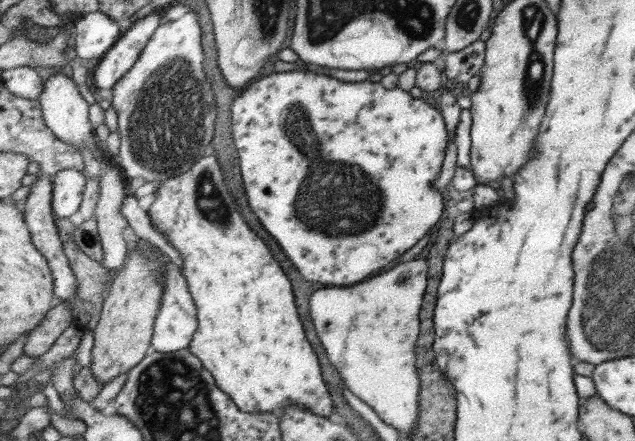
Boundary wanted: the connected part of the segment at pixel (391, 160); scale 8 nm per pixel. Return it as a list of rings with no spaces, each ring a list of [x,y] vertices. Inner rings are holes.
[[[303,70],[268,71],[239,92],[232,107],[232,129],[248,205],[265,229],[279,239],[305,279],[333,285],[366,281],[367,275],[385,269],[413,249],[439,223],[446,212],[446,199],[443,191],[435,189],[435,181],[441,175],[450,134],[439,110],[399,86],[387,89],[381,81],[367,79],[345,82]]]

